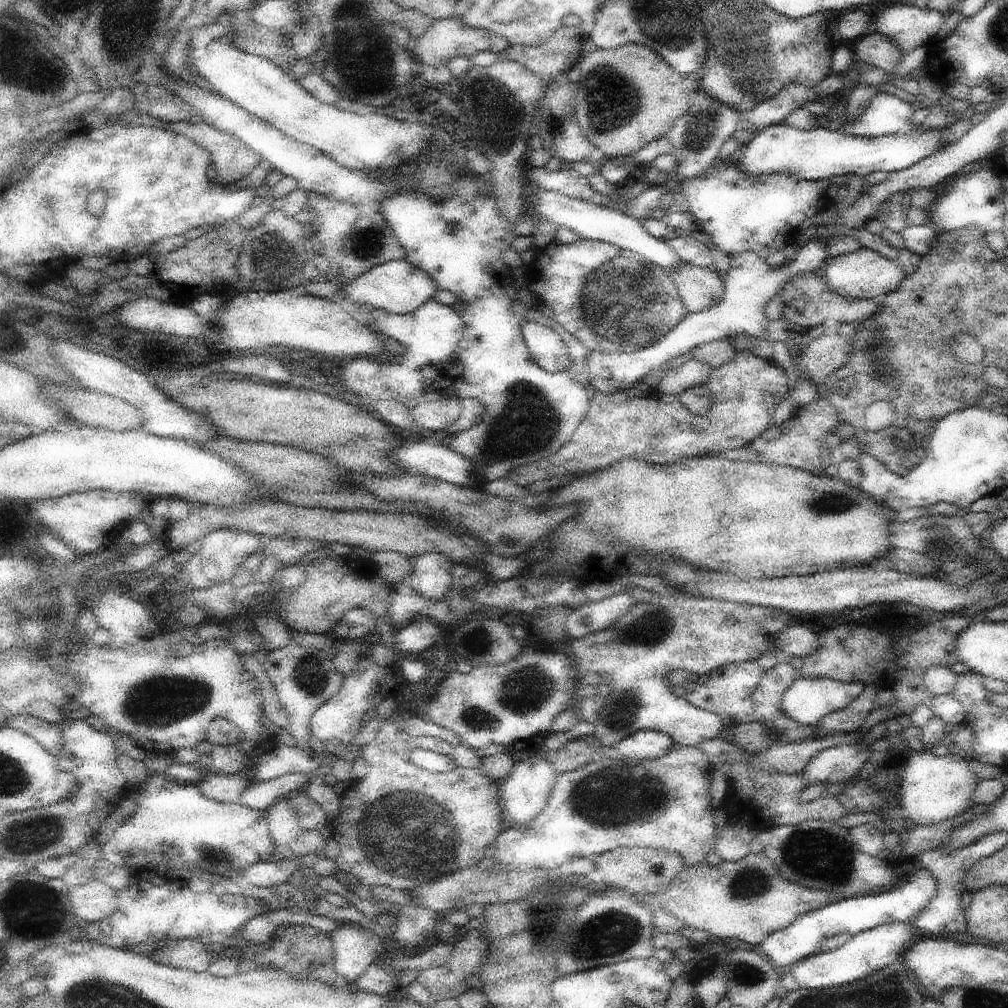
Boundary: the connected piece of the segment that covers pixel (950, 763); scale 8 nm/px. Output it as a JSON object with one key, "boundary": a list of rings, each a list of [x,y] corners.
{"boundary":[[[919,750],[914,751],[904,764],[901,778],[902,808],[909,823],[930,825],[952,819],[963,814],[973,806],[972,796],[980,778],[972,769],[972,761],[961,754],[952,755],[943,751]]]}

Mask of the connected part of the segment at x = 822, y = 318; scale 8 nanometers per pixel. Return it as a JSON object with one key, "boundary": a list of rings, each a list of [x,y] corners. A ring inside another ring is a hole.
{"boundary":[[[808,272],[788,280],[783,287],[782,297],[784,302],[783,317],[789,321],[793,332],[808,332],[811,328],[822,325],[827,319],[856,325],[870,319],[881,310],[881,300],[857,300],[840,296],[827,286],[821,272]]]}

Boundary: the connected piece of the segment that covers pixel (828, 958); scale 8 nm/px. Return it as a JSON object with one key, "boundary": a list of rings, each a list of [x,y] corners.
{"boundary":[[[891,921],[874,929],[864,930],[834,951],[817,953],[796,962],[789,972],[794,976],[799,987],[806,989],[824,989],[862,981],[875,971],[892,965],[899,957],[904,956],[914,945],[914,936],[916,936],[914,927],[918,926],[919,922]]]}

